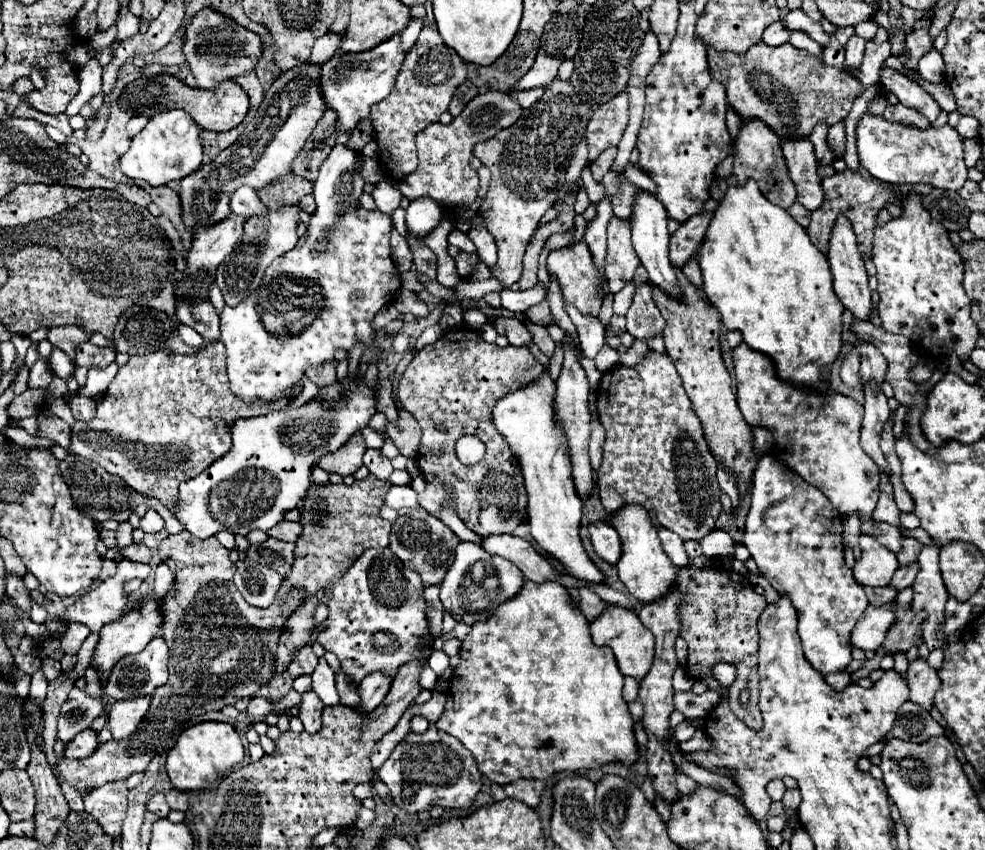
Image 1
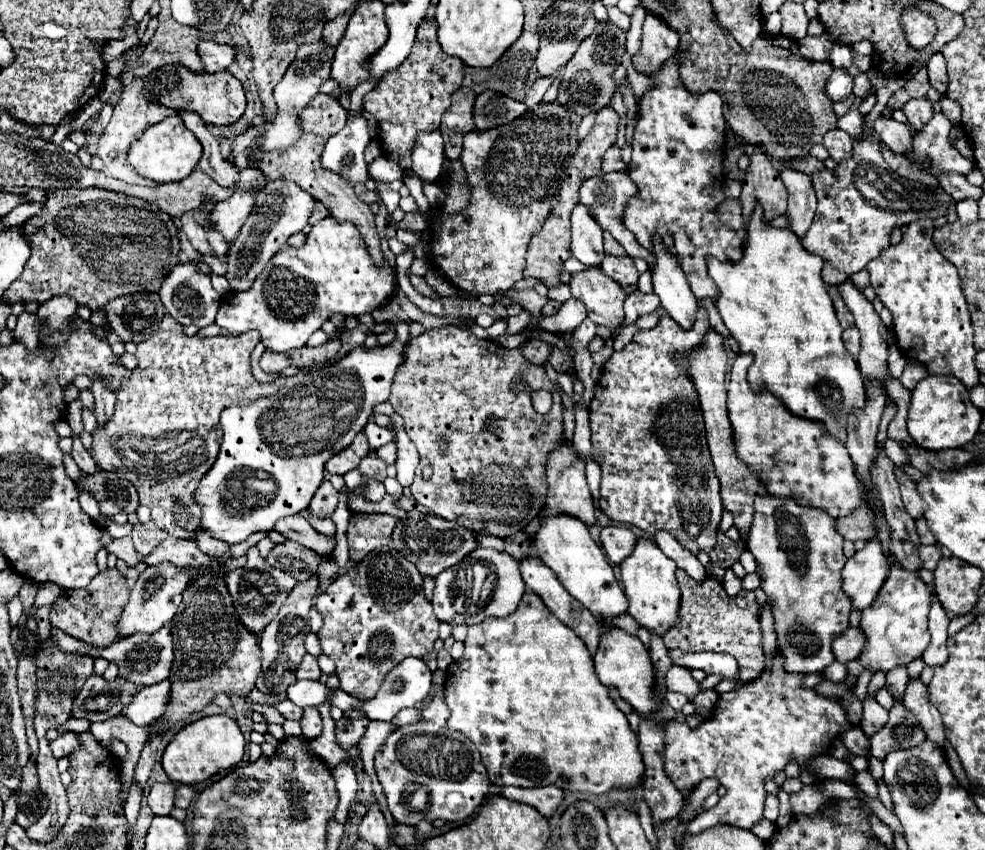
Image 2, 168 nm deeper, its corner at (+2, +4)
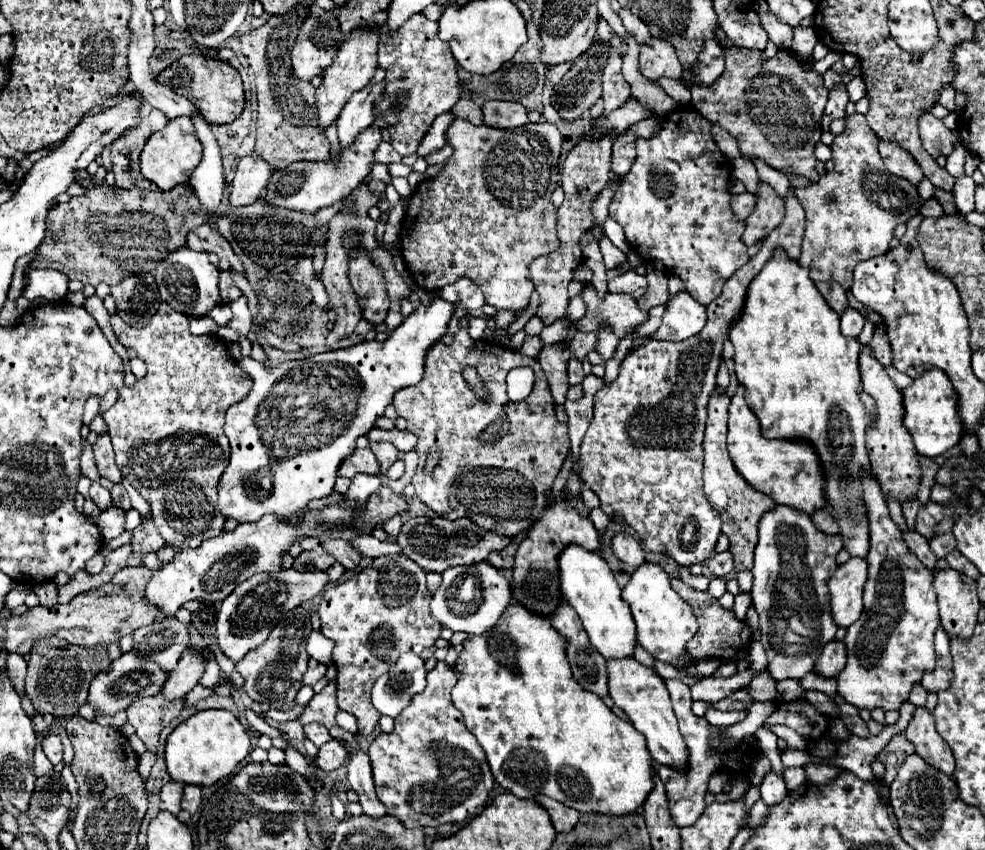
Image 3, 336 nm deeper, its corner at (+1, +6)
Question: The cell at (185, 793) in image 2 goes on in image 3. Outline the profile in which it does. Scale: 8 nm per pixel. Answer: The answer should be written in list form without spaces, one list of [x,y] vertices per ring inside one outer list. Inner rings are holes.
[[[186,786],[186,792],[184,792],[184,798],[182,798],[182,808],[190,814],[194,814],[198,810],[202,802],[202,792],[200,792],[200,786]]]

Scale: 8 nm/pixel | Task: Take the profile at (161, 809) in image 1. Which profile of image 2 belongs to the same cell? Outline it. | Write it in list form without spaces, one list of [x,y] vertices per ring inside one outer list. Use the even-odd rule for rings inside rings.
[[[155,782],[149,788],[147,804],[153,810],[153,814],[167,816],[171,812],[171,808],[173,808],[173,796],[175,796],[175,784],[173,782],[167,782],[167,784]]]

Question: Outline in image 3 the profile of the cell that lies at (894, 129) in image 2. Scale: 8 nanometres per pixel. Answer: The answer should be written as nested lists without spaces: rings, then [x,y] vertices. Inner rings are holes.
[[[880,142],[880,156],[890,174],[908,180],[912,186],[918,186],[922,182],[922,168],[918,168],[918,164],[914,164],[914,158],[910,158],[908,152],[902,152],[898,144]]]

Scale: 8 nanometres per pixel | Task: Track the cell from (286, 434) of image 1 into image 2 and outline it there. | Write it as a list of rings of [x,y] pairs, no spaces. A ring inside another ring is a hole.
[[[399,340],[371,350],[355,348],[323,370],[303,370],[297,376],[291,376],[289,386],[275,396],[253,404],[233,404],[225,408],[221,412],[223,444],[219,456],[195,490],[195,502],[201,508],[201,528],[209,532],[211,538],[235,544],[243,542],[253,532],[273,530],[279,518],[305,510],[323,482],[325,462],[353,442],[357,432],[369,422],[377,404],[389,400],[389,388],[403,354],[405,346]]]

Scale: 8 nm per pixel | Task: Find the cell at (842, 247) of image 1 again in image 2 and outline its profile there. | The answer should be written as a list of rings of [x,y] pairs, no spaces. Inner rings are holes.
[[[851,278],[837,284],[837,290],[855,316],[855,326],[861,332],[861,354],[859,354],[859,370],[863,374],[873,374],[873,378],[881,378],[885,382],[887,376],[887,328],[879,320],[873,304],[865,298],[863,290],[859,290]]]

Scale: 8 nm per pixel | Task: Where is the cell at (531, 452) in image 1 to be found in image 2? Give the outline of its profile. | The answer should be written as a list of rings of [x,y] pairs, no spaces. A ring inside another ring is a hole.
[[[553,514],[549,518],[541,518],[541,528],[533,534],[531,540],[537,556],[549,568],[553,568],[553,572],[559,576],[569,594],[577,598],[583,606],[587,606],[597,620],[613,618],[621,612],[627,612],[627,598],[621,586],[617,584],[609,560],[605,558],[601,546],[595,544],[587,526],[579,518],[569,514]]]

